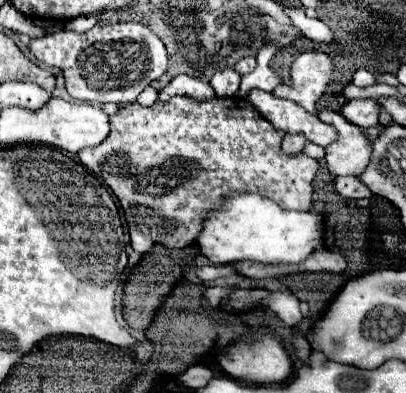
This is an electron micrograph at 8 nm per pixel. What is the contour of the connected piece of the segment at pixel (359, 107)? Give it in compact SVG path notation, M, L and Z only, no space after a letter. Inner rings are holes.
M349 100L341 108L341 116L359 128L369 128L373 124L379 124L379 110L381 108L375 100Z

